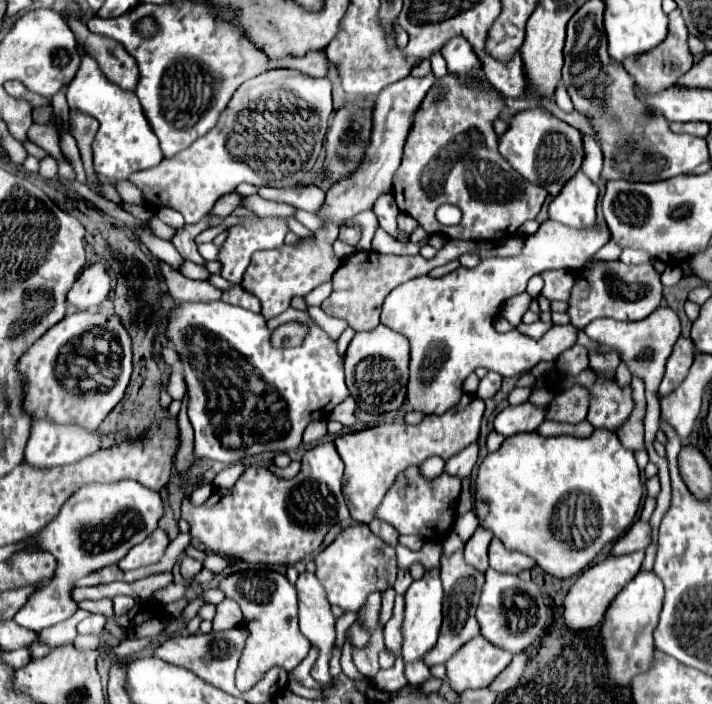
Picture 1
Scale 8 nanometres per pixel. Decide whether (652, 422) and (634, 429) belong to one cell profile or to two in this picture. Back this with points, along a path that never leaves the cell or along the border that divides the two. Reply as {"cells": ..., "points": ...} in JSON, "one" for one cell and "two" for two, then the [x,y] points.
{"cells":"two","points":[[632,376],[639,377],[644,382],[645,387],[645,394],[647,399],[647,414],[644,420],[646,447]]}

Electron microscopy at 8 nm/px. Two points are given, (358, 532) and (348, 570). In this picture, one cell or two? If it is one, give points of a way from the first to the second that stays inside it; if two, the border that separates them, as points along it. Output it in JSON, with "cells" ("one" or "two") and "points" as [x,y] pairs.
{"cells":"one","points":[[351,551]]}

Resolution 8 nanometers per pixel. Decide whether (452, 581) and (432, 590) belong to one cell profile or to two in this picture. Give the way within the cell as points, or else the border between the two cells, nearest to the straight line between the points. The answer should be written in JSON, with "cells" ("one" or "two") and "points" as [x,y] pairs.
{"cells":"two","points":[[424,659],[425,654],[428,654],[429,650],[432,650],[433,646],[437,643],[443,621],[444,588],[439,566]]}

